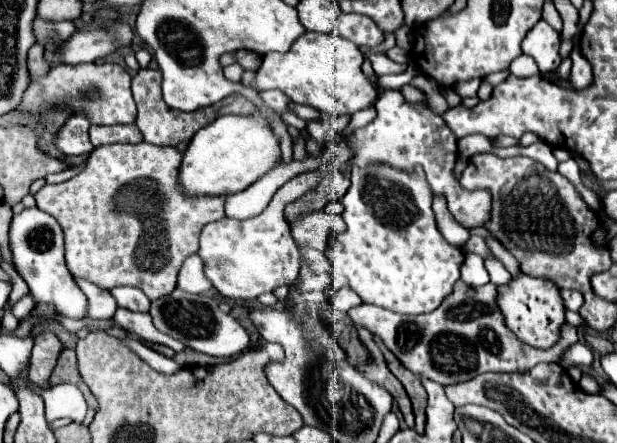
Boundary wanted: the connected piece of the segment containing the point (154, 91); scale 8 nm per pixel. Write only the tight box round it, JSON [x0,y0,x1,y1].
[132,68,256,146]

